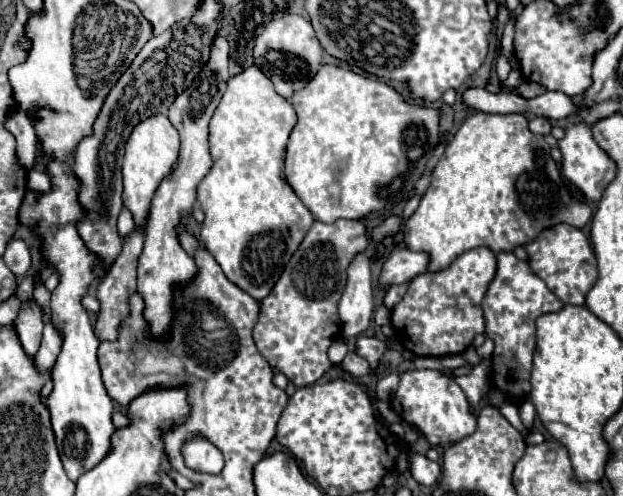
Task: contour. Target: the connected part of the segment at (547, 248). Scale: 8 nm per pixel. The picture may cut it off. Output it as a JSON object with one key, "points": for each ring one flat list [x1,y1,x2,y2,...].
{"points":[[557,223,555,227,543,231,543,235,537,235,531,243,525,243,525,251,529,255,531,271,535,271,535,275,545,281,551,293,555,293,563,303,585,303,587,291,597,281,597,261,591,243,581,229,567,223]]}

